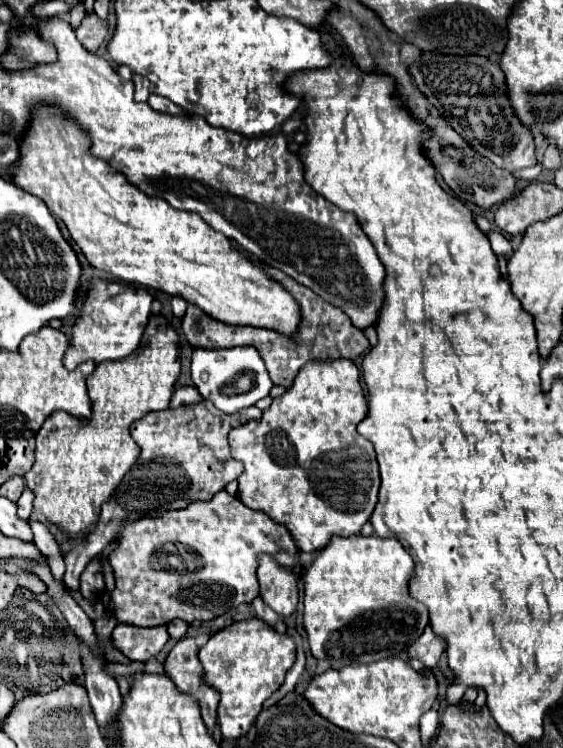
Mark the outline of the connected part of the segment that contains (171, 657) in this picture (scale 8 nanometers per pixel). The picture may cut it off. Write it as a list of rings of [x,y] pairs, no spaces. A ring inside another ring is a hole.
[[[182,638],[170,650],[164,660],[164,674],[176,684],[180,694],[192,696],[202,712],[204,724],[212,730],[216,726],[216,690],[204,686],[200,682],[200,662],[198,662],[198,646],[194,638]]]

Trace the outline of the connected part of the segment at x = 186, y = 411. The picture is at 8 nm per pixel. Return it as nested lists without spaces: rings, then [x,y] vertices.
[[[202,400],[192,406],[150,412],[144,418],[136,420],[132,424],[132,438],[142,448],[142,454],[120,482],[112,500],[102,506],[100,522],[96,530],[88,534],[86,546],[76,546],[68,554],[64,554],[66,588],[70,588],[72,592],[78,590],[82,570],[88,566],[90,560],[106,552],[122,526],[138,522],[142,516],[162,516],[164,510],[184,508],[190,502],[212,500],[212,496],[224,490],[228,482],[236,480],[242,474],[242,462],[230,456],[228,434],[232,428],[238,428],[244,422],[260,416],[262,412],[254,406],[236,414],[220,414],[220,410],[212,406],[212,402]]]

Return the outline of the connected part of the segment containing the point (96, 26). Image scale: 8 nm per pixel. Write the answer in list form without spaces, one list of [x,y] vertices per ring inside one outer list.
[[[88,14],[80,28],[76,30],[76,36],[78,36],[78,42],[88,50],[88,52],[96,52],[98,46],[104,42],[108,34],[108,22],[106,20],[100,20],[96,14]]]

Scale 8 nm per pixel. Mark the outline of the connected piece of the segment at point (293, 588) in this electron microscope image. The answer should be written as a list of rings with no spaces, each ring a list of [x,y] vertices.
[[[260,556],[258,566],[260,598],[282,618],[290,616],[298,606],[298,578],[294,572],[278,566],[272,558]]]

